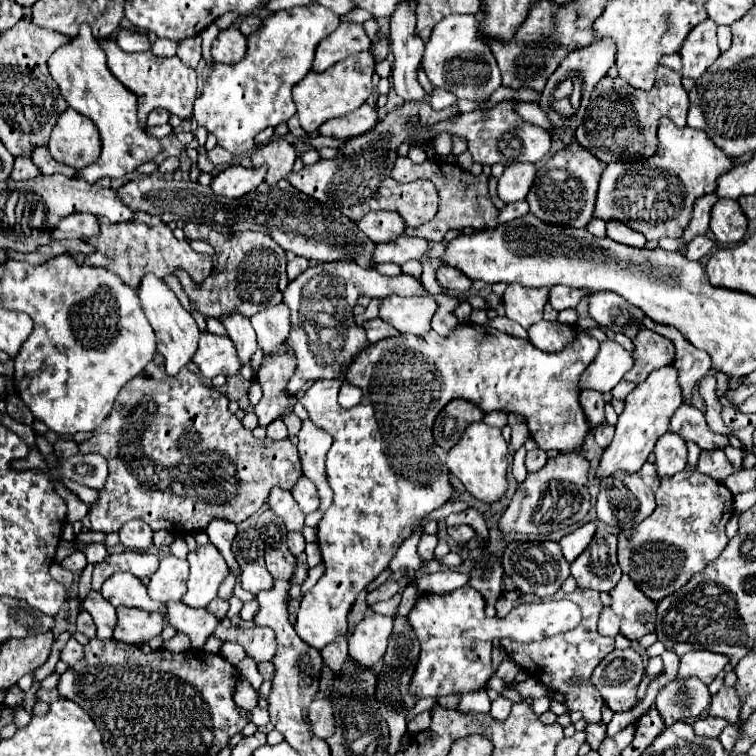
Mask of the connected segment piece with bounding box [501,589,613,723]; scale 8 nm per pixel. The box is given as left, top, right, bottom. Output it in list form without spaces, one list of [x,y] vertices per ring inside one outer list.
[[[575,589],[573,593],[565,595],[573,603],[581,607],[581,623],[577,629],[565,633],[565,635],[555,635],[547,637],[537,643],[517,643],[511,639],[501,639],[501,647],[505,653],[517,661],[519,667],[523,667],[531,677],[537,677],[545,687],[561,691],[569,697],[565,697],[565,705],[569,711],[581,711],[583,719],[587,723],[599,723],[601,721],[601,705],[603,697],[597,693],[597,689],[591,683],[591,673],[599,665],[599,661],[613,651],[613,639],[603,637],[597,631],[597,619],[601,615],[601,601],[599,601],[599,591],[593,589]]]

